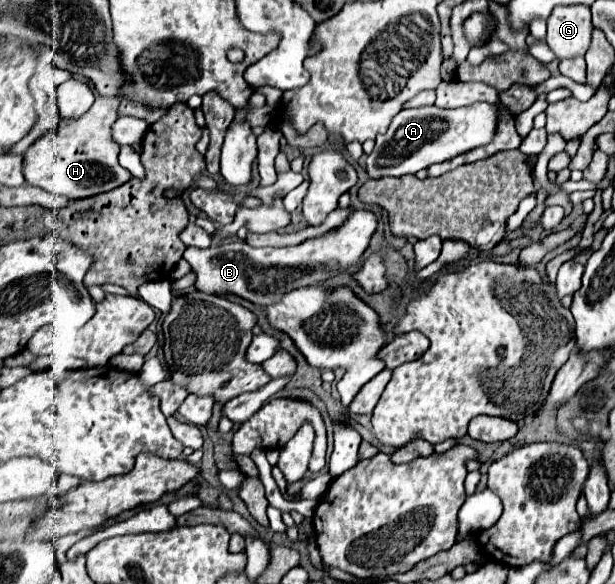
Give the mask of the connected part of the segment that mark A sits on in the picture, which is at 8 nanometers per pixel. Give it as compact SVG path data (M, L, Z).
M475 103L463 109L439 109L435 105L421 109L405 109L393 117L385 135L379 135L375 149L365 159L365 171L369 179L379 177L403 177L415 175L435 163L447 161L473 147L487 145L495 135L495 121L499 117L499 105Z

